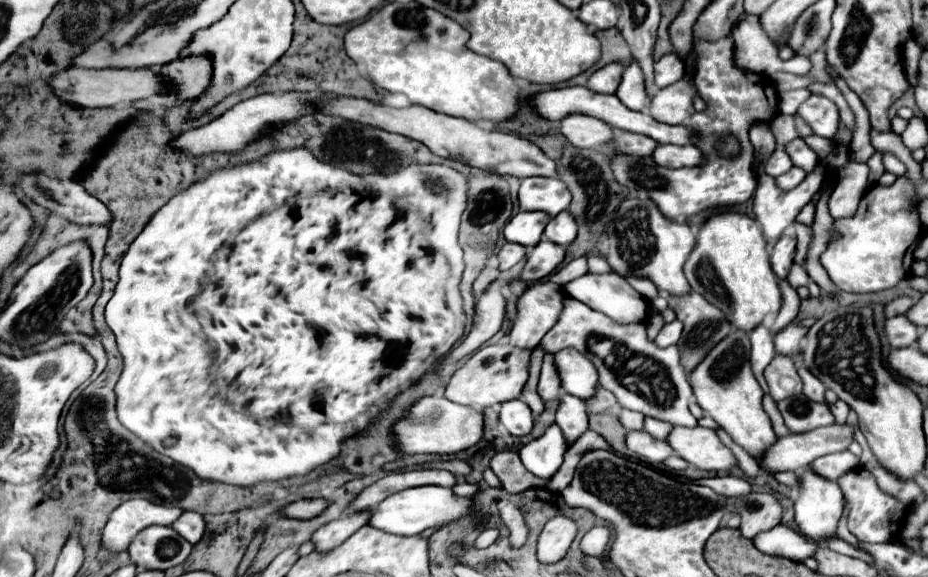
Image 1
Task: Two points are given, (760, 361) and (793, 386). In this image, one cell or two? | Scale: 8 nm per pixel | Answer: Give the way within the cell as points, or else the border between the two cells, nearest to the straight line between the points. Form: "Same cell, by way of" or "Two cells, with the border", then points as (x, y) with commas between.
Two cells, with the border (769, 394), (770, 388), (764, 377), (764, 369), (777, 354)

